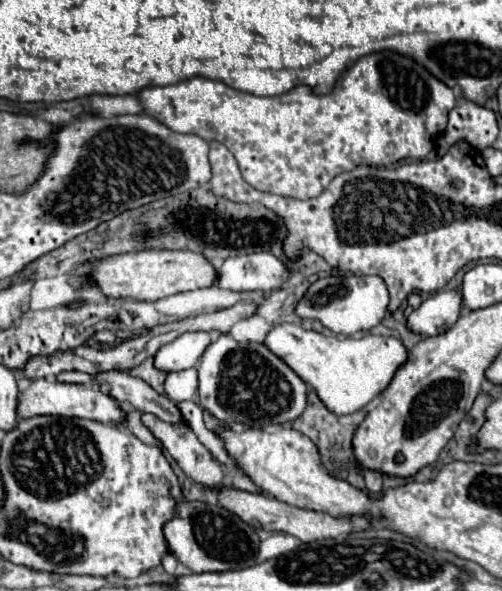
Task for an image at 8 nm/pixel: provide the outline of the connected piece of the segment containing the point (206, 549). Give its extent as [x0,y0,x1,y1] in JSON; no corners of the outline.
[163,502,259,572]

